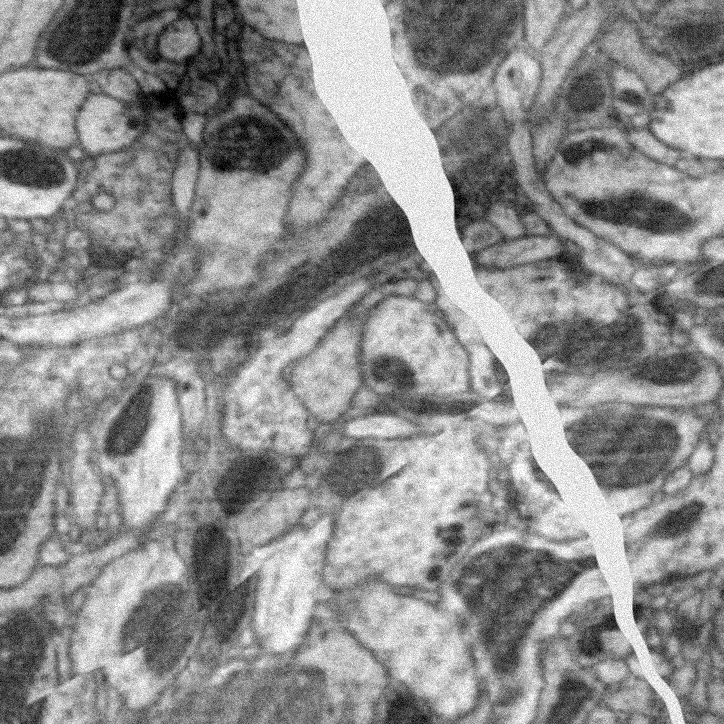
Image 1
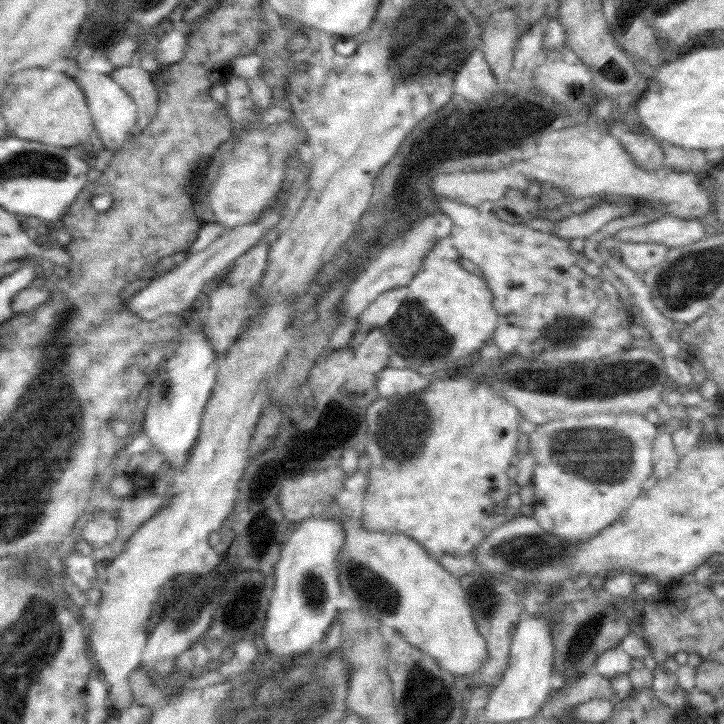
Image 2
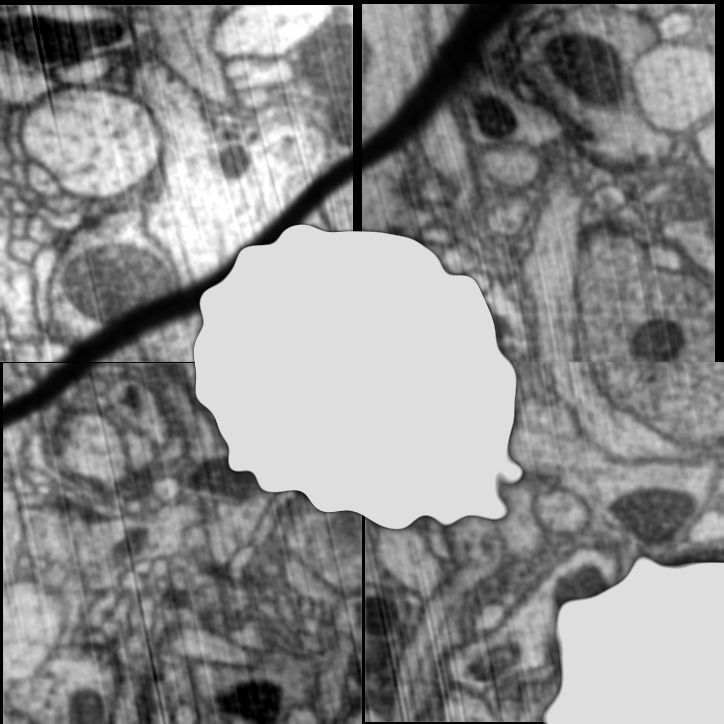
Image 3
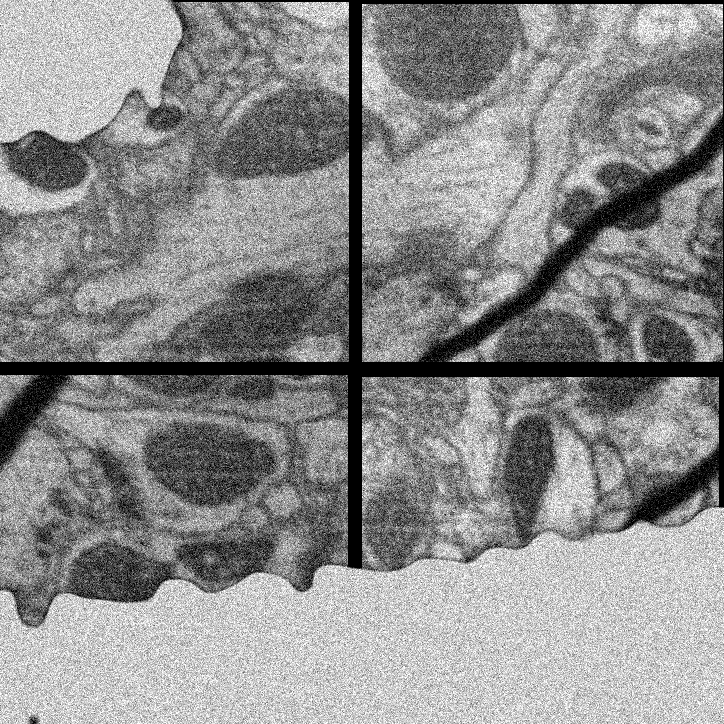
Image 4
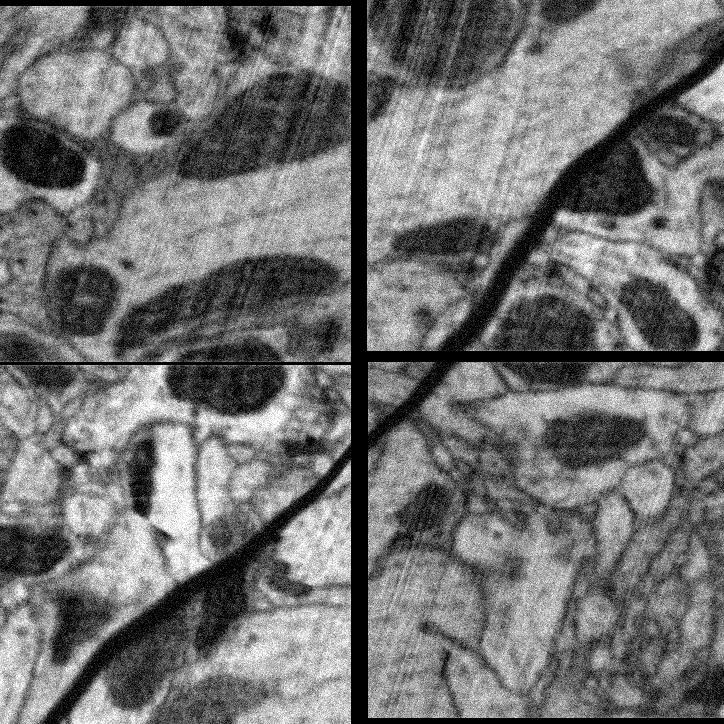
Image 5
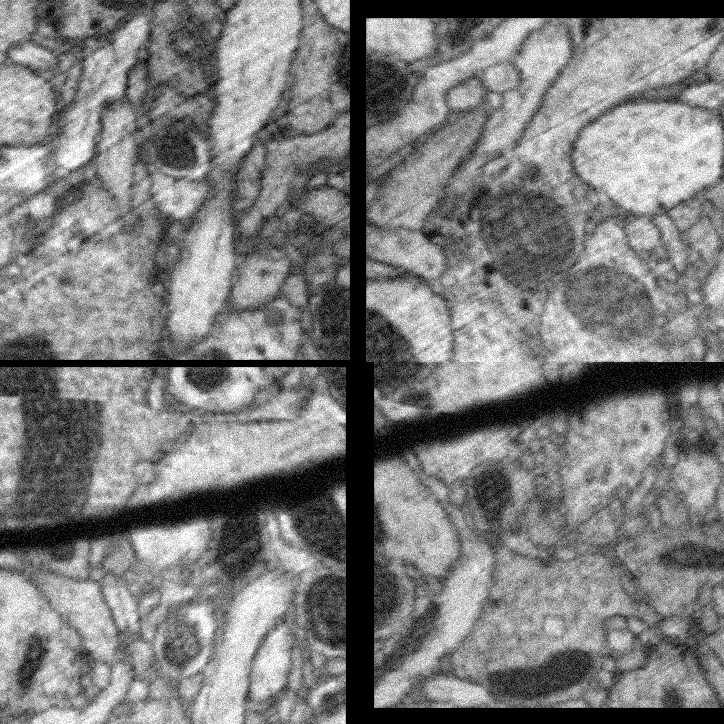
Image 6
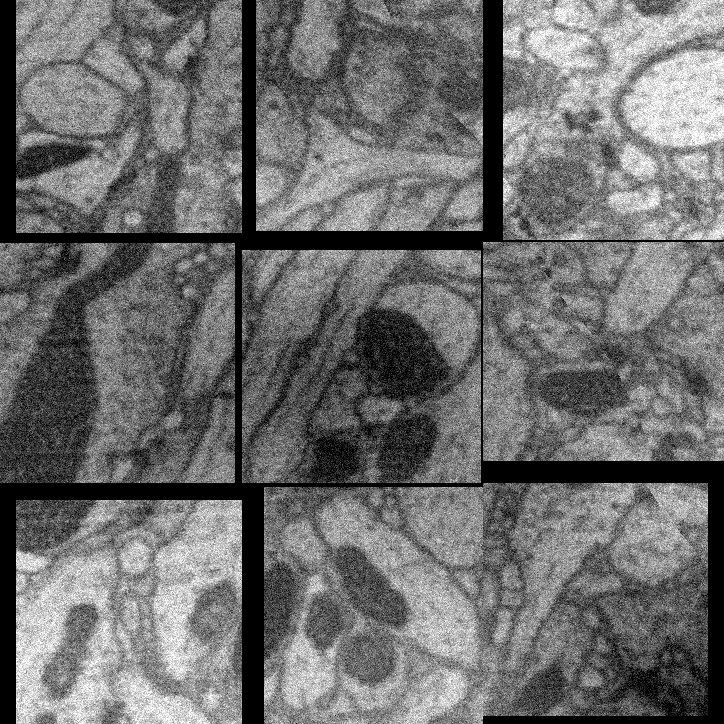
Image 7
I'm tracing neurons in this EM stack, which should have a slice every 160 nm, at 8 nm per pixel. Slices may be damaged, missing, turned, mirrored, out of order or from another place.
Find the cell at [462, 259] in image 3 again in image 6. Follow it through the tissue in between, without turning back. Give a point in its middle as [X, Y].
[242, 349]

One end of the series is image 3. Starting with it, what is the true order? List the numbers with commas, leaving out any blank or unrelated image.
3, 6, 7, 2, 1, 4, 5

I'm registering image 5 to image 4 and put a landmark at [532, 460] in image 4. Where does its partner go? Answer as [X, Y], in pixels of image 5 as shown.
[142, 429]

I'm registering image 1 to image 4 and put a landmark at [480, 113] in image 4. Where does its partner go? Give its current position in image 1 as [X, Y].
[491, 92]

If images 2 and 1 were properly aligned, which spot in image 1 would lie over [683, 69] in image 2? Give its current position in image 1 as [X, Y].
[679, 83]

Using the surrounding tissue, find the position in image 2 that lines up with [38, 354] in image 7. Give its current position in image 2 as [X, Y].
[24, 354]

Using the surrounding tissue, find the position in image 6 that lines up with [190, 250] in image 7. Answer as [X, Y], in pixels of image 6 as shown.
[158, 249]

